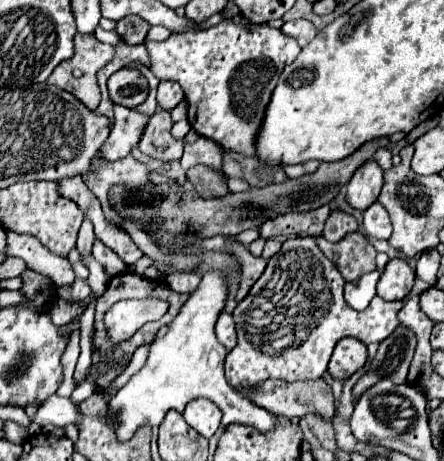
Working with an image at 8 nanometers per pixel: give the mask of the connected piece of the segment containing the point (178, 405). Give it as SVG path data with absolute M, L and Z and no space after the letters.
M218 271L206 273L198 289L190 295L190 299L184 303L184 307L172 321L170 331L162 339L152 343L146 365L110 399L106 419L108 423L114 423L116 439L120 443L130 441L134 433L144 425L158 427L166 411L170 409L182 413L188 401L192 401L194 397L206 397L214 401L224 413L222 425L242 423L258 429L260 433L268 433L278 427L276 415L268 413L262 407L256 407L252 401L236 393L226 383L224 357L228 351L214 335L214 323L224 309L226 293L228 289L222 275Z

